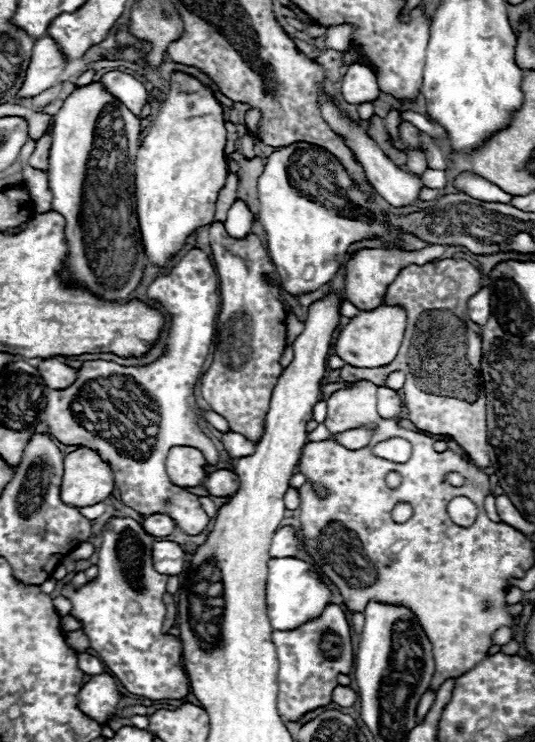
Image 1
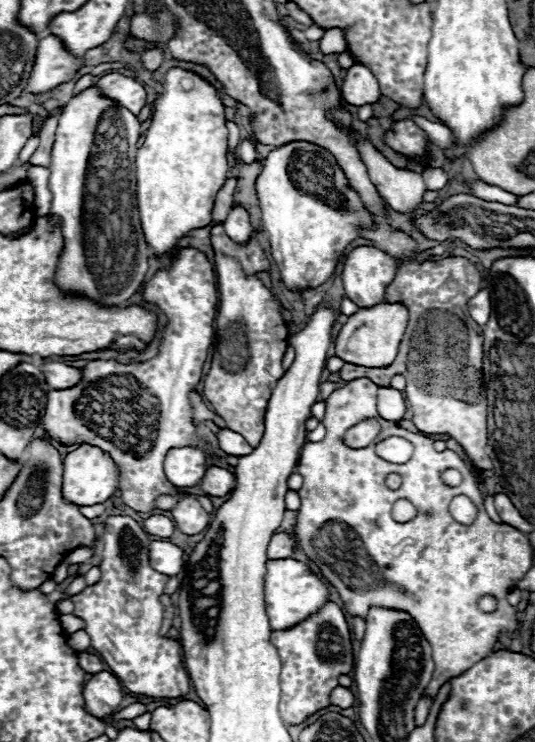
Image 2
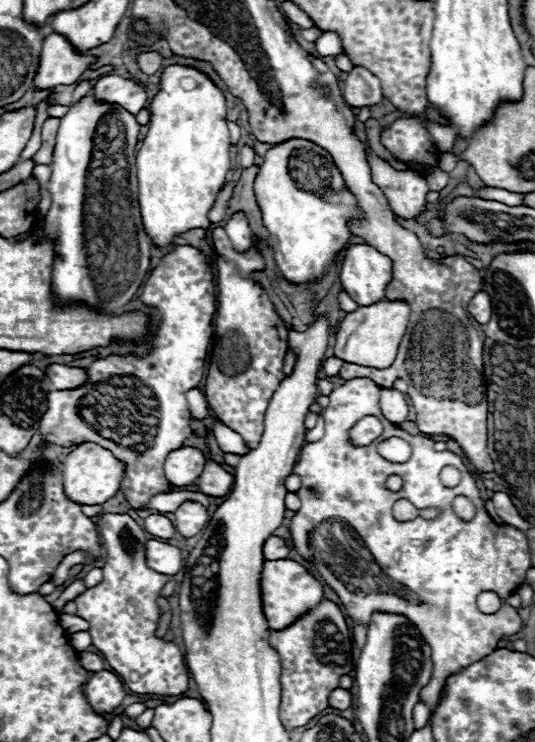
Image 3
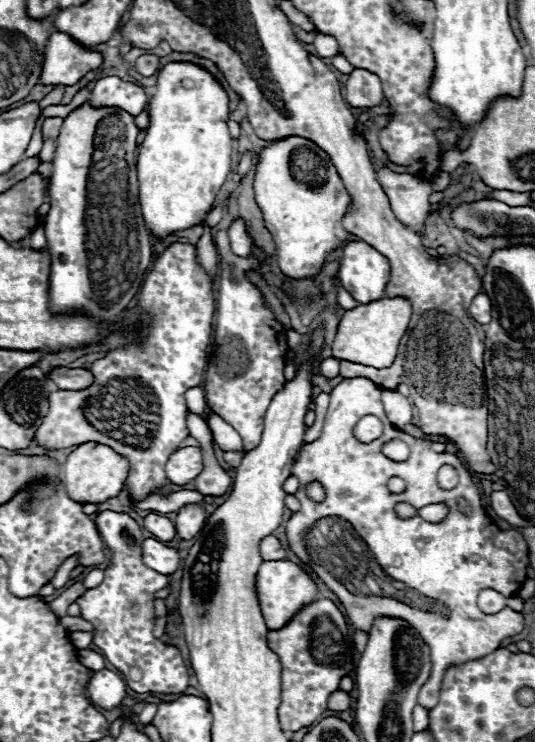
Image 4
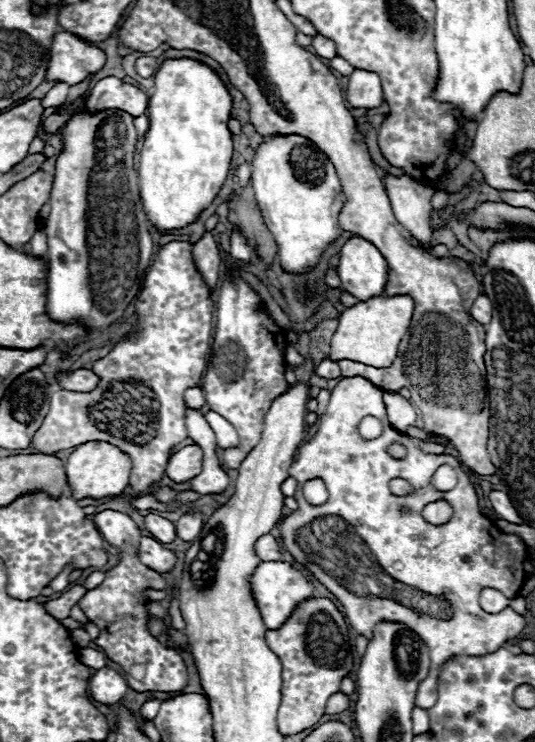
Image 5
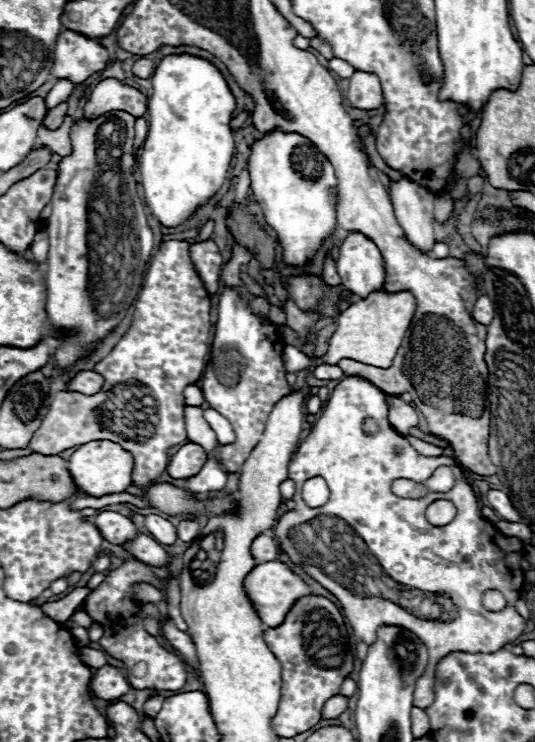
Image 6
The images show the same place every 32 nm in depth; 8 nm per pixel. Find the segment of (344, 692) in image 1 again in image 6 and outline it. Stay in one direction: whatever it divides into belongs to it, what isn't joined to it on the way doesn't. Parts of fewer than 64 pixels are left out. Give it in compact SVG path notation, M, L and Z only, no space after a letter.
M336 694L324 704L322 718L338 718L346 708L348 708L348 698L342 694Z

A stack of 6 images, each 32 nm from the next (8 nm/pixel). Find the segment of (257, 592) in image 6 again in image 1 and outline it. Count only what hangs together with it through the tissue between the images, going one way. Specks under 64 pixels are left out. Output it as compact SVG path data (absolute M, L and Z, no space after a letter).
M270 558L268 582L266 582L266 604L268 618L274 630L292 630L308 620L318 618L328 604L332 604L332 592L318 576L316 568L298 558Z

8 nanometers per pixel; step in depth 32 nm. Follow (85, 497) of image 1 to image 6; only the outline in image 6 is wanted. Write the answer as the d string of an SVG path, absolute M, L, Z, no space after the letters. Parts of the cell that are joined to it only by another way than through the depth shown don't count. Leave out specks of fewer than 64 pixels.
M96 440L96 442L88 442L82 444L70 458L66 464L72 482L76 484L78 492L84 492L88 496L100 498L106 494L118 494L124 492L130 484L132 484L132 468L134 468L134 460L130 452L124 452L124 448L120 448L118 444L112 444L110 440Z

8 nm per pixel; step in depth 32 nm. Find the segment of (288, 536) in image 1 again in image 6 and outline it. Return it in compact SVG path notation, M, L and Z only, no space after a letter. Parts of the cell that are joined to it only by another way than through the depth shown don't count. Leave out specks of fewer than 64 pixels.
M258 536L252 542L252 556L258 558L260 562L278 560L278 546L276 546L274 538L270 538L270 536Z

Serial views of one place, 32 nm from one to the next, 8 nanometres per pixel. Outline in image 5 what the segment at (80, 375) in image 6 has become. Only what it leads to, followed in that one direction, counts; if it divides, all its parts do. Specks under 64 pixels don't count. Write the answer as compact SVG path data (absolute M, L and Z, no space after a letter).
M92 370L58 372L56 380L64 390L76 390L76 392L88 392L98 384L98 376Z

